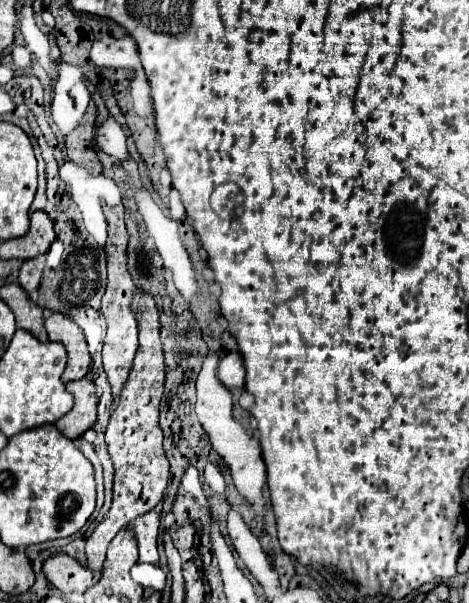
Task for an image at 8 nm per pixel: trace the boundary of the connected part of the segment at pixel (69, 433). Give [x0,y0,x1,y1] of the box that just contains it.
[54,379,96,439]

